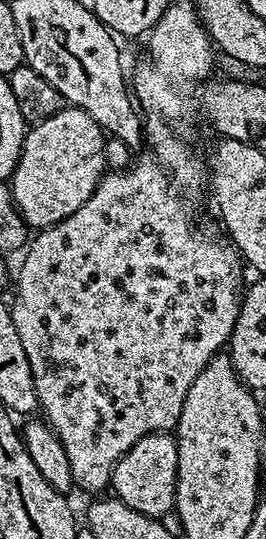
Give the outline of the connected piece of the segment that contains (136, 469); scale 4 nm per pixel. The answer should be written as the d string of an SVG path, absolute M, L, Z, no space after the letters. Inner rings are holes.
M159 431L142 437L112 466L111 490L115 498L147 519L163 520L164 514L176 505L176 478L178 477L178 449L175 434Z

